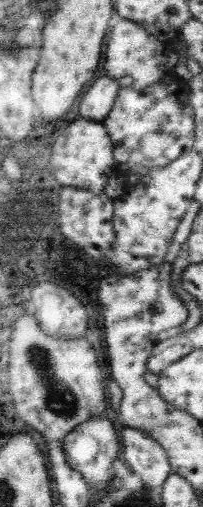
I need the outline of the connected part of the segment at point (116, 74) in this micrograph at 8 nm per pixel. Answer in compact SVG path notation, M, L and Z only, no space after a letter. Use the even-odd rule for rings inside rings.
M118 20L108 34L104 68L106 75L118 81L121 90L143 90L146 86L159 82L166 73L173 72L173 67L178 62L179 58L169 43L151 36L142 26L130 20Z

